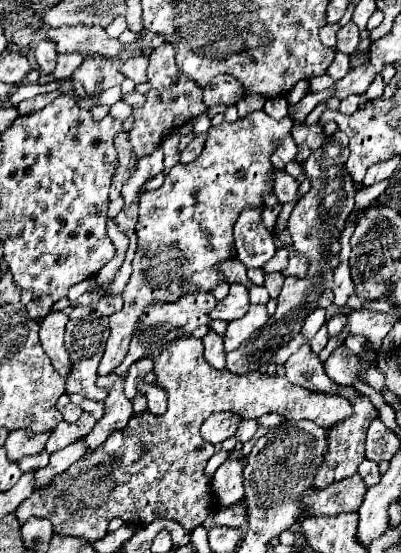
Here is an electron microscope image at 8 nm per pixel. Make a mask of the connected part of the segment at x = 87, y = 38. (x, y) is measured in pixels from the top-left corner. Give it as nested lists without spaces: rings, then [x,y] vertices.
[[[63,25],[57,29],[49,29],[47,37],[57,45],[59,53],[81,53],[117,57],[125,47],[117,39],[111,39],[103,27],[87,27],[87,25]]]

